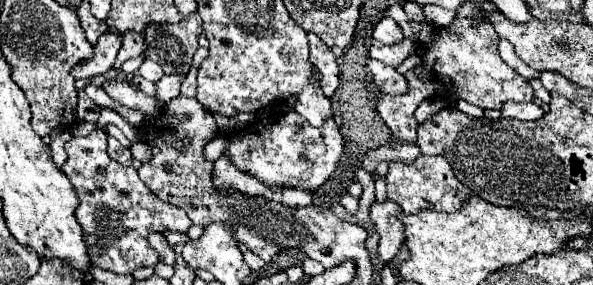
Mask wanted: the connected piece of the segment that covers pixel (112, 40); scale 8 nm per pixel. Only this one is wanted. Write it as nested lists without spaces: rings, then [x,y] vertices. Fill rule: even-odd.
[[[110,31],[104,33],[94,45],[92,59],[84,59],[84,63],[76,63],[76,67],[72,67],[72,77],[90,79],[96,75],[104,75],[114,65],[114,59],[120,47],[122,47],[122,37],[112,35]]]

